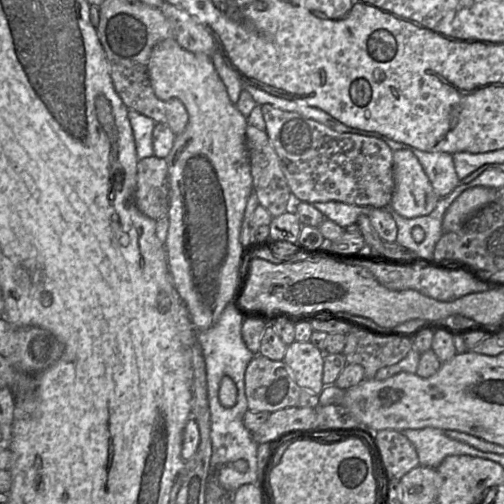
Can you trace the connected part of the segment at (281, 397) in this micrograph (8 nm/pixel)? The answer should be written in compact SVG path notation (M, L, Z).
M254 354L246 368L244 382L247 406L251 411L272 413L286 407L317 408L319 405L318 395L298 386L283 360L273 361L263 355Z

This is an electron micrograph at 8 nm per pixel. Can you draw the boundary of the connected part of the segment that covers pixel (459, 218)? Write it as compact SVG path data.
M484 186L464 190L444 214L443 233L458 230L472 215L493 201L496 191Z

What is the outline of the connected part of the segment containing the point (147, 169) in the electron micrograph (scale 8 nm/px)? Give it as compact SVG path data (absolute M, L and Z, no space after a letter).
M153 155L138 160L133 203L142 214L154 220L168 216L168 166L164 158Z

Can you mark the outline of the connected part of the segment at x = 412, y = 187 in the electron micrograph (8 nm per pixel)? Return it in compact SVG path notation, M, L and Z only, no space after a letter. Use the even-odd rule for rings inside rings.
M407 149L393 151L394 190L390 208L405 218L425 216L437 205L439 197L417 157Z

